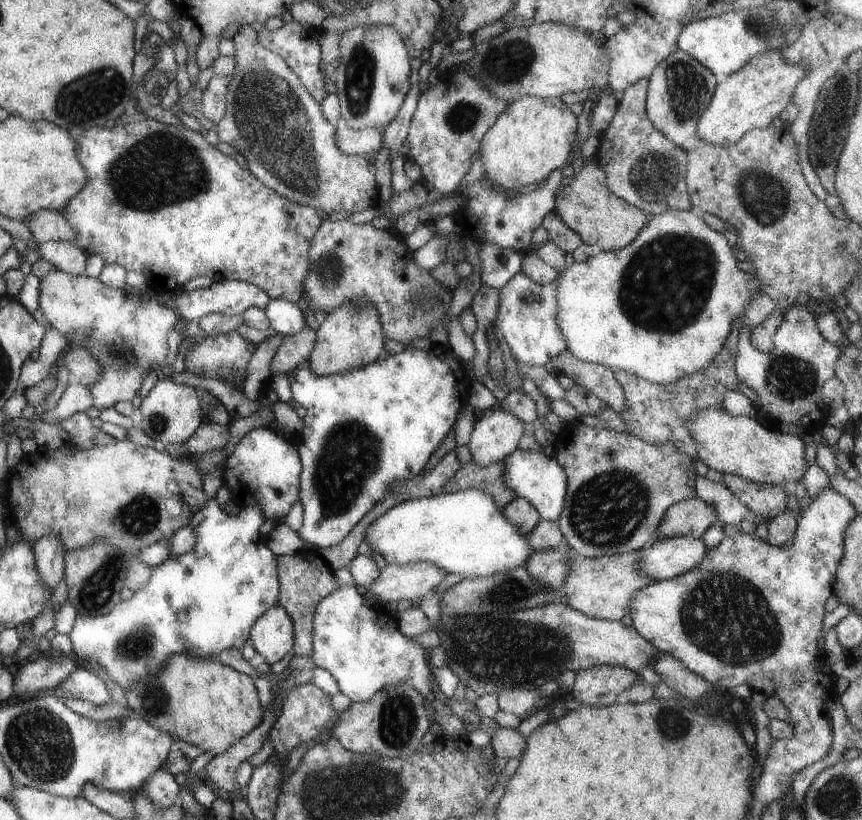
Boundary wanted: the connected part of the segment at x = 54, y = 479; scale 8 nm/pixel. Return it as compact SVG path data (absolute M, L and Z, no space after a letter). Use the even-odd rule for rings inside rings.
M66 440L51 450L37 444L32 453L25 453L19 462L9 469L4 479L5 504L11 521L21 533L21 541L33 546L41 536L55 534L61 540L63 552L75 550L89 544L93 538L105 538L109 546L117 552L138 554L153 543L167 539L179 528L187 526L191 516L201 508L207 496L201 488L201 472L195 466L196 457L171 458L164 450L158 451L134 442L114 440L109 445L77 448ZM167 500L181 501L181 511L177 516L169 515Z

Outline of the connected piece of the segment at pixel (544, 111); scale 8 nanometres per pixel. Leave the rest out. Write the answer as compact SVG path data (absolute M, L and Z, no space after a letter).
M521 96L514 100L497 116L491 128L480 140L477 156L483 164L483 177L489 184L499 190L514 192L526 184L539 183L551 172L561 169L571 160L572 152L577 144L577 117L560 98Z

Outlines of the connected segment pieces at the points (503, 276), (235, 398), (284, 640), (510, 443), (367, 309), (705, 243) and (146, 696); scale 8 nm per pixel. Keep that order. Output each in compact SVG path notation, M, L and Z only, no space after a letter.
M482 243L477 254L481 266L481 283L495 289L501 288L520 270L523 258L522 252L487 243Z
M185 370L180 373L171 373L165 378L169 378L175 384L191 386L197 393L203 391L210 393L218 399L231 419L247 418L259 408L258 398L247 400L239 388L231 388L227 382L215 380L215 378L195 376Z
M275 604L253 622L248 644L264 658L264 662L271 665L291 654L293 631L289 615Z
M499 406L488 408L477 415L477 422L466 442L471 462L477 466L489 466L517 449L517 441L523 435L524 422Z
M341 304L318 320L315 342L307 358L307 370L315 376L331 376L347 370L357 370L379 358L383 352L384 336L377 312L371 304Z
M665 210L665 212L650 215L643 228L638 232L637 236L629 244L613 251L599 251L597 254L590 256L587 260L579 262L568 261L567 268L563 272L557 273L555 278L555 302L557 302L557 328L563 334L565 346L577 360L583 362L591 362L609 368L612 371L627 371L635 374L647 382L659 384L667 384L675 382L679 378L683 378L686 374L699 372L701 368L705 368L715 354L719 352L719 348L723 348L723 342L727 340L729 332L731 332L731 324L743 315L741 312L747 308L749 300L753 296L759 296L759 282L753 278L751 274L742 271L737 266L737 260L733 257L731 246L725 240L725 237L711 230L709 226L699 218L696 214L688 210Z
M169 654L163 662L163 668L147 670L143 676L139 676L123 692L123 698L126 698L127 707L132 711L131 718L144 720L167 732L174 741L183 740L202 752L210 752L213 757L223 754L231 744L247 736L262 719L257 690L249 676L223 666L213 658L193 658L189 654Z

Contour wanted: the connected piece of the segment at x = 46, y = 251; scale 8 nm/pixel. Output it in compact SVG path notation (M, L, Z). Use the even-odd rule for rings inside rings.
M47 241L37 244L37 252L55 269L72 275L83 275L86 254L71 241Z

